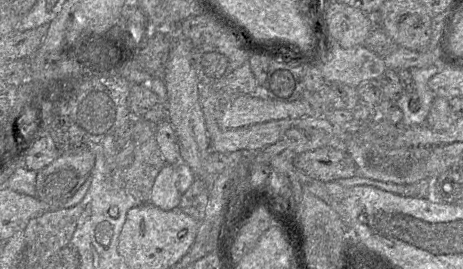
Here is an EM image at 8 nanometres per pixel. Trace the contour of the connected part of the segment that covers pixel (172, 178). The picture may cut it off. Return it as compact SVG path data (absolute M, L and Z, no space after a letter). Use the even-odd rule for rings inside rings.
M166 164L157 175L149 198L149 203L165 211L178 208L181 194L177 189L175 166Z

